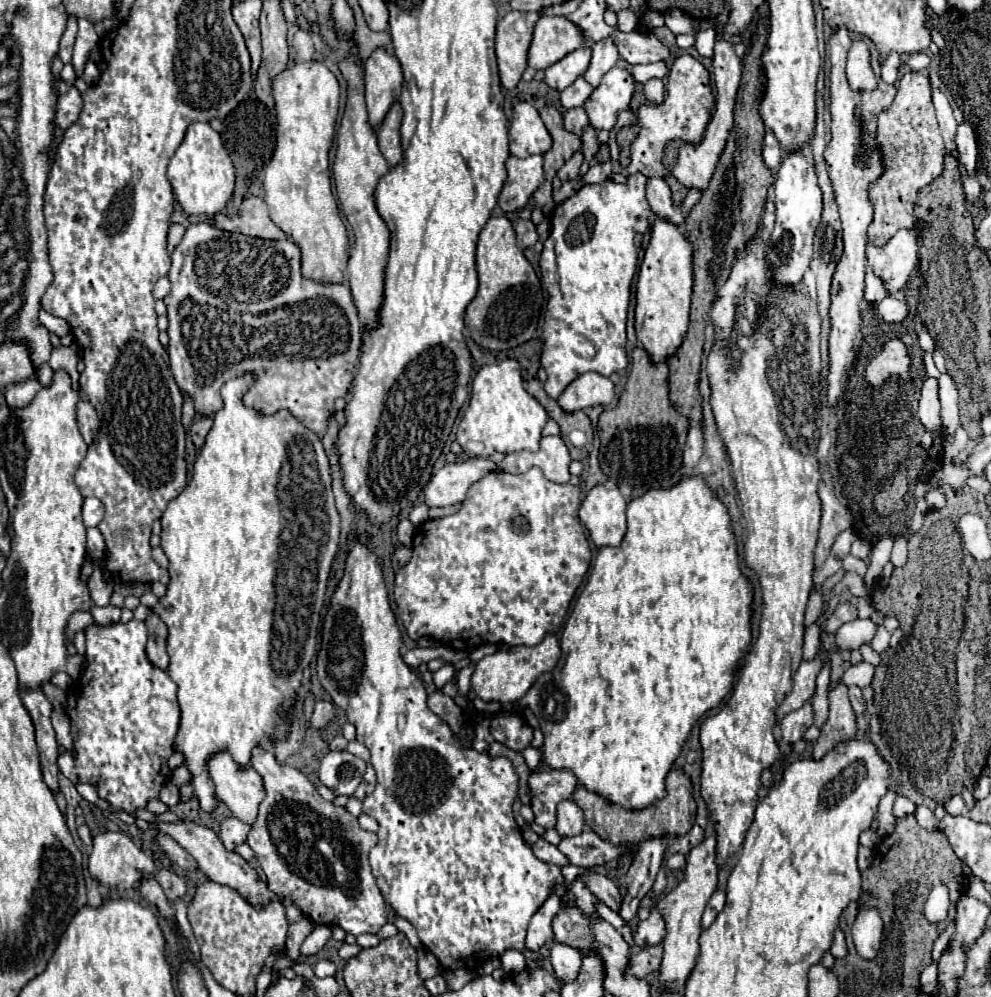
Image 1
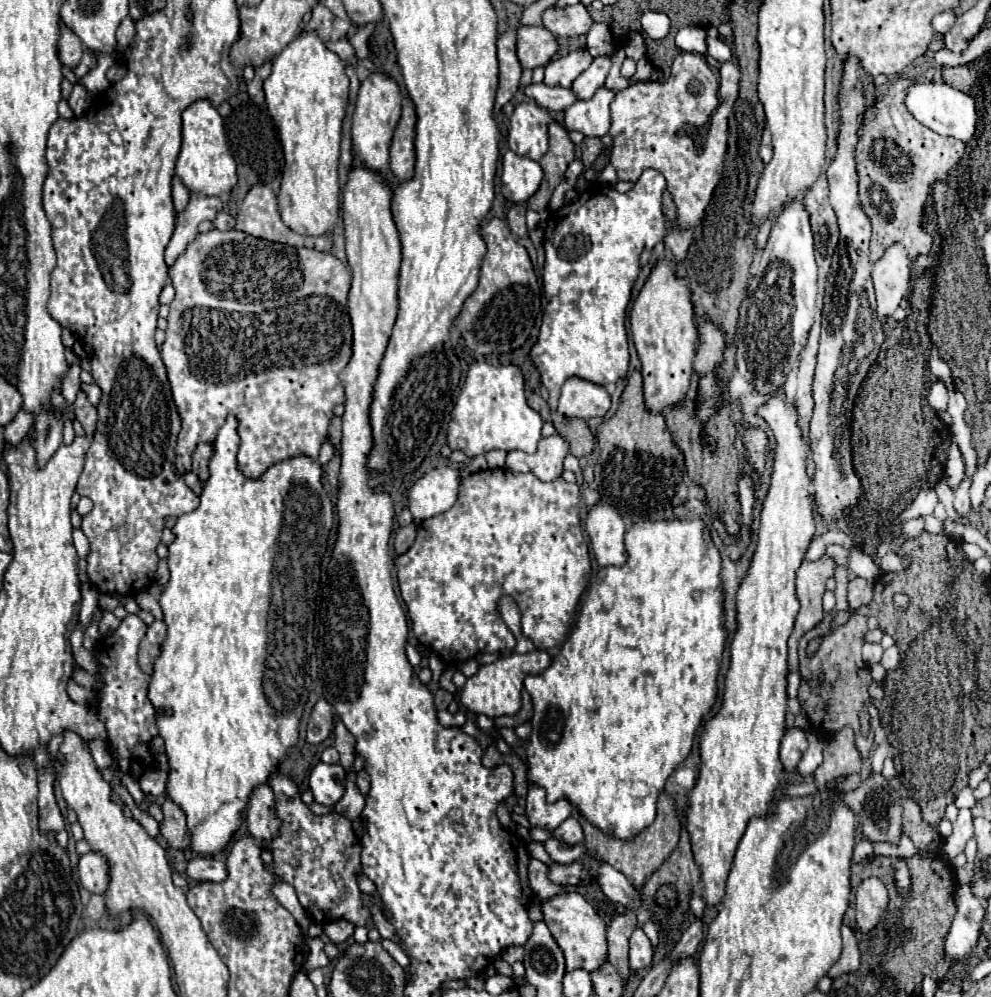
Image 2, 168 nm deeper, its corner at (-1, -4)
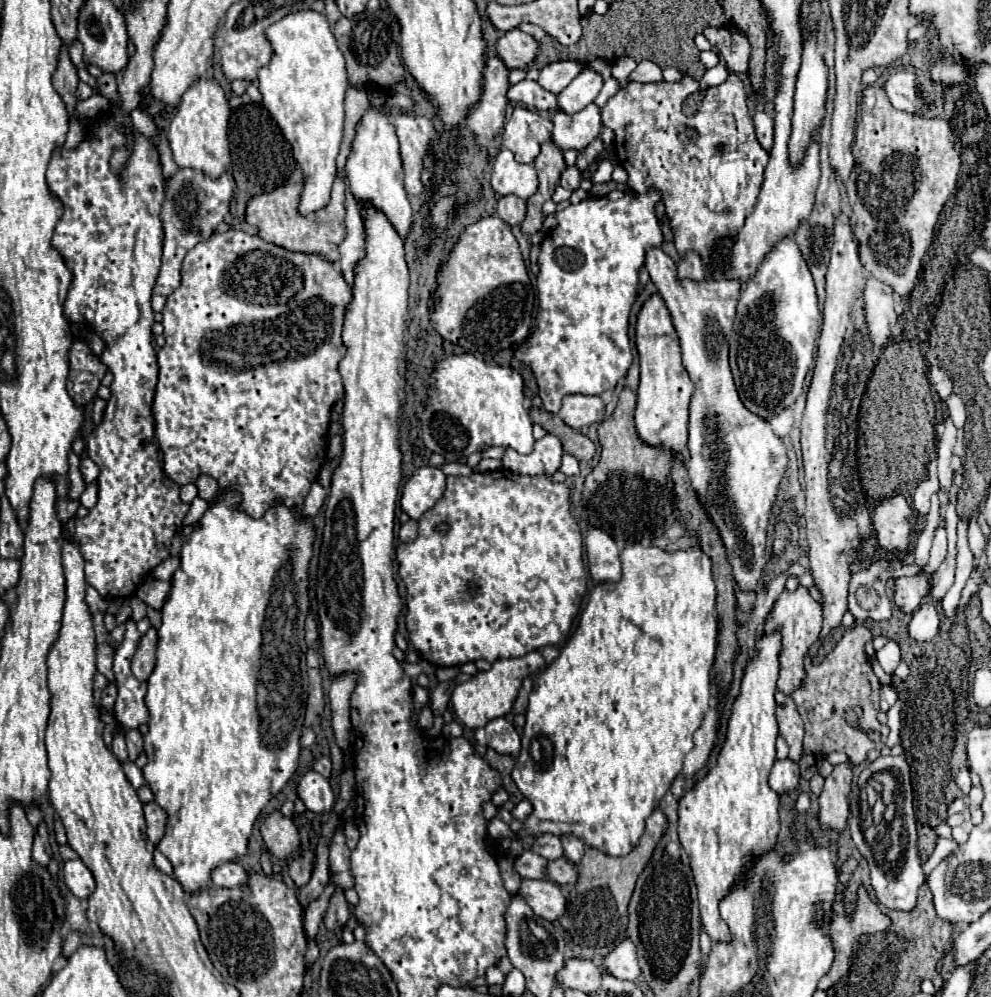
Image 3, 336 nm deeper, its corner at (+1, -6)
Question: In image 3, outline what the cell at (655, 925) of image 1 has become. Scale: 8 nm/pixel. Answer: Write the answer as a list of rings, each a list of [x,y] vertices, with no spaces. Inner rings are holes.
[[[630,939],[618,943],[614,951],[602,959],[600,973],[608,973],[616,979],[636,981],[640,977],[640,965],[638,965],[634,943]]]

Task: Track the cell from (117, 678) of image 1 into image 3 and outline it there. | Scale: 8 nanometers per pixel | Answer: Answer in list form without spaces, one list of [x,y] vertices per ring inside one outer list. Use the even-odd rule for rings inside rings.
[[[128,619],[124,641],[114,653],[114,669],[112,671],[114,671],[114,677],[118,683],[118,699],[116,699],[114,711],[116,711],[116,721],[120,723],[120,727],[124,731],[138,729],[138,725],[148,721],[148,709],[144,703],[146,683],[140,683],[130,671],[130,663],[136,653],[140,637],[142,635],[136,629],[136,621]]]

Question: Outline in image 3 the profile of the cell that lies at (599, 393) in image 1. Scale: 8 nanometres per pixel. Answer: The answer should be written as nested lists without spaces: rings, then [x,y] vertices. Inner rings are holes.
[[[566,395],[558,415],[568,427],[580,431],[604,419],[604,401],[592,395]]]

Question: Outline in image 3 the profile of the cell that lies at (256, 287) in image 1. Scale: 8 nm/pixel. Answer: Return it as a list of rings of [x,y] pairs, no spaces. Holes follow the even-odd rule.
[[[230,229],[226,233],[216,233],[210,241],[204,241],[202,245],[190,249],[182,261],[182,285],[166,299],[166,307],[162,311],[166,345],[158,351],[160,377],[154,393],[152,415],[156,423],[156,439],[162,451],[164,475],[172,479],[176,485],[196,483],[200,475],[210,475],[218,481],[220,489],[234,489],[242,497],[238,509],[254,519],[260,519],[270,507],[274,507],[280,501],[290,509],[300,505],[308,495],[310,485],[318,479],[320,467],[328,455],[326,433],[330,425],[332,407],[336,405],[336,401],[344,397],[344,385],[338,371],[338,363],[342,359],[342,353],[346,353],[346,347],[342,343],[342,321],[350,297],[350,287],[346,285],[342,273],[336,271],[336,267],[330,261],[318,255],[286,251],[274,243],[268,243],[260,237],[252,237],[244,231]]]

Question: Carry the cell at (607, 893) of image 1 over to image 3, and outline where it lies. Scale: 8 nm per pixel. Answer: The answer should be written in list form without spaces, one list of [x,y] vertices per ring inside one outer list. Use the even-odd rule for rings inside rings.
[[[524,851],[514,859],[514,869],[520,873],[520,877],[534,877],[534,879],[544,879],[546,875],[542,873],[542,865],[546,865],[544,857],[538,857],[536,853]]]

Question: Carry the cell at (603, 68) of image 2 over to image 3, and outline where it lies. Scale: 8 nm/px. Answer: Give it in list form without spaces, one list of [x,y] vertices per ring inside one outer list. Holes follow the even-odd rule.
[[[592,69],[582,71],[580,75],[576,75],[572,79],[572,83],[566,89],[562,89],[558,93],[558,109],[564,111],[564,113],[582,111],[600,93],[602,83],[604,81],[596,71],[592,71]]]

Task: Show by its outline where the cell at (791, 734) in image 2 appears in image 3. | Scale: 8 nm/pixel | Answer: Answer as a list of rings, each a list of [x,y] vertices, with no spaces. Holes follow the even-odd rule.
[[[784,759],[776,761],[770,773],[770,789],[776,791],[778,795],[782,793],[792,793],[800,783],[800,769],[794,761]]]

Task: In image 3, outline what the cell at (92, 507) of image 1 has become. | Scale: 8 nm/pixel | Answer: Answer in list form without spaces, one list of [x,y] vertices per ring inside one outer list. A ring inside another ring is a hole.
[[[94,481],[94,483],[90,483],[90,485],[86,487],[86,491],[82,493],[80,503],[82,503],[84,507],[92,509],[92,507],[96,505],[96,501],[98,501],[98,487],[96,487],[96,481]]]

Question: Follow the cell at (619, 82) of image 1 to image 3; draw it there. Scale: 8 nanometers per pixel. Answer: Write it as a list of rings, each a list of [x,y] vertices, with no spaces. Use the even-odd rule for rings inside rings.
[[[594,103],[572,115],[556,111],[552,121],[554,121],[552,141],[562,151],[568,149],[582,151],[588,143],[592,143],[600,135],[600,127],[602,127],[600,109]]]

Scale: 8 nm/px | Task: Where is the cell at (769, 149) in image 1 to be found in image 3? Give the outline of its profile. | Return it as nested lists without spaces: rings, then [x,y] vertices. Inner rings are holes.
[[[758,111],[754,115],[754,127],[756,127],[756,137],[758,137],[760,145],[766,151],[770,151],[772,141],[774,141],[774,119],[770,115],[766,115],[764,111]]]

